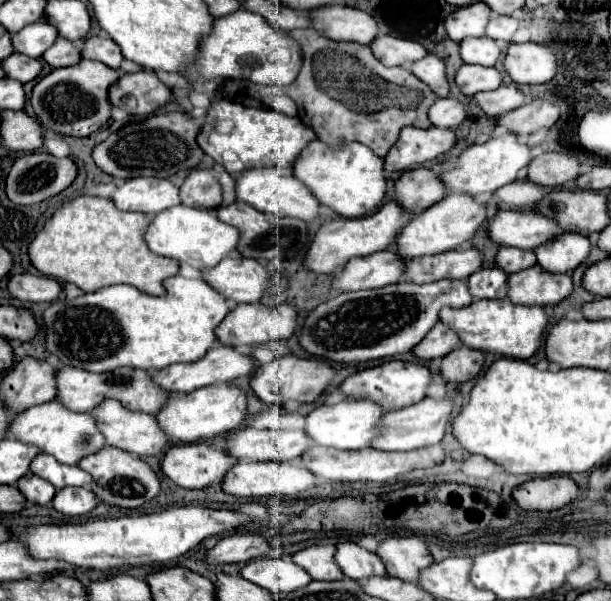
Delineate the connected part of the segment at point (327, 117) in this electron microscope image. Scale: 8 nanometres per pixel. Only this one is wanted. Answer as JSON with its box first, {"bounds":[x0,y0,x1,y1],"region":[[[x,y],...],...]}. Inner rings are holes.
{"bounds":[281,28,437,158],"region":[[[313,28],[291,30],[289,36],[301,44],[303,68],[295,82],[281,88],[281,92],[297,104],[299,118],[313,128],[319,140],[331,146],[357,140],[383,158],[397,142],[401,128],[431,126],[427,110],[437,96],[407,68],[387,68],[373,58],[369,46],[337,44],[317,36]]]}

